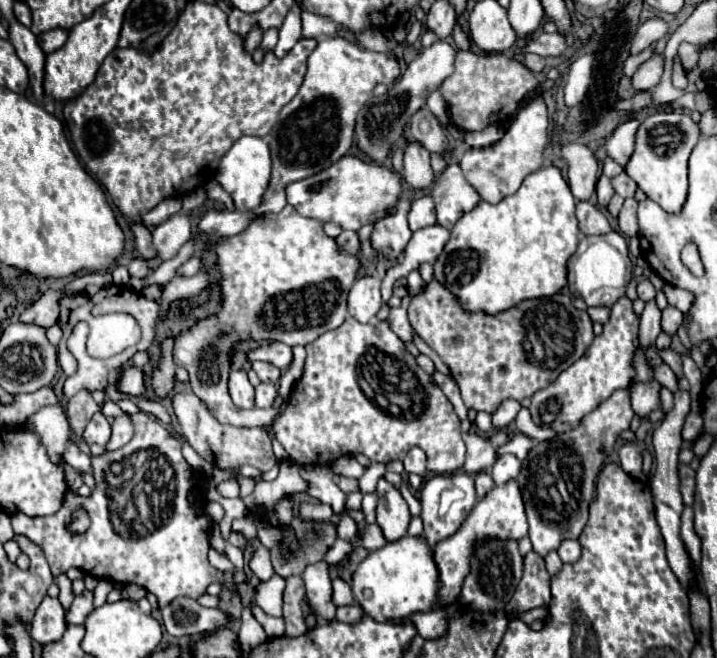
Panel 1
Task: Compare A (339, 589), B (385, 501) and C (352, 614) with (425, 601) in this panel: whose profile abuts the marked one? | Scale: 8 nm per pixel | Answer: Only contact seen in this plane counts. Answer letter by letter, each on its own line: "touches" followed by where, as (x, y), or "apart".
A: touches (352, 592)
B: touches (398, 538)
C: touches (361, 607)

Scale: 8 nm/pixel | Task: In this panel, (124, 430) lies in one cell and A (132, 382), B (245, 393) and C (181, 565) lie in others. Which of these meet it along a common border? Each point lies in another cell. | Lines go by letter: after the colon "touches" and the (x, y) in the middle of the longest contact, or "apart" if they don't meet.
A: apart
B: apart
C: touches (130, 438)

